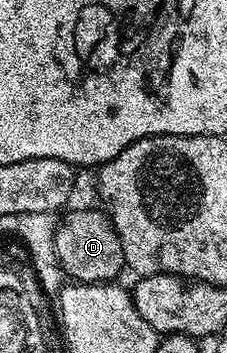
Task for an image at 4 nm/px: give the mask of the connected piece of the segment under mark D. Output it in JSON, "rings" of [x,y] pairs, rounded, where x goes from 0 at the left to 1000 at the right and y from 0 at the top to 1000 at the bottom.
{"rings":[[[352,589],[339,601],[317,601],[282,626],[251,632],[238,646],[242,669],[233,697],[242,703],[238,728],[286,785],[361,805],[471,805],[515,790],[511,779],[529,768],[551,768],[546,711],[537,686],[502,652],[493,623],[471,601],[423,589]]]}

